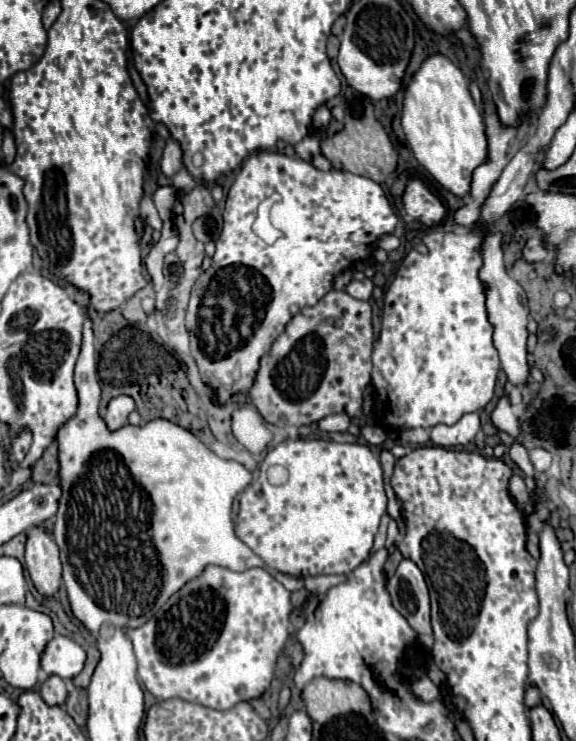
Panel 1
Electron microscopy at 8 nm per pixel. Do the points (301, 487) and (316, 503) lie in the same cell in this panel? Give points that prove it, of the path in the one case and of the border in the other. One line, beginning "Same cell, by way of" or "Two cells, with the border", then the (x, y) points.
Same cell, by way of (301, 498)

